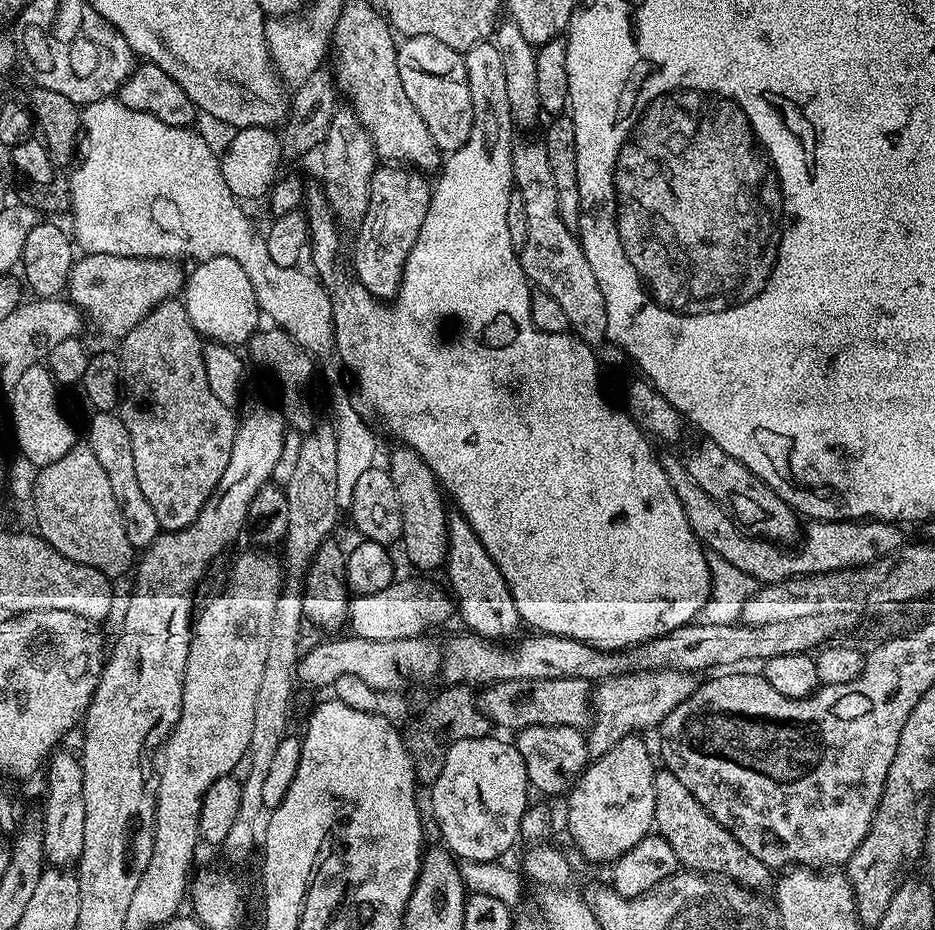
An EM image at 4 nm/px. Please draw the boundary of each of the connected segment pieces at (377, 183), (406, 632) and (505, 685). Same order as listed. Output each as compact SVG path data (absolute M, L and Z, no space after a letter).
M407 166L377 167L370 182L369 208L358 225L356 245L352 248L352 268L355 279L381 302L388 302L396 295L402 282L402 274L406 266L406 258L410 258L410 250L414 250L414 242L418 242L418 234L422 230L422 222L426 222L426 210L430 206L434 188L424 180L419 171Z
M404 580L401 584L389 584L381 592L365 596L353 595L348 608L347 627L353 636L378 642L405 640L411 636L423 637L435 620L444 620L451 612L453 615L453 597L445 589L444 592L436 584L419 584L416 580Z
M582 678L506 680L485 687L481 692L484 693L479 693L478 696L480 708L497 729L519 730L530 726L550 726L551 728L568 726L583 729L593 715L594 688L589 681Z

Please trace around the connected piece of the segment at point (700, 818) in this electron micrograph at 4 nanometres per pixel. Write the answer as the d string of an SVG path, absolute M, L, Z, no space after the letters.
M660 770L654 776L655 831L666 842L670 842L670 850L674 850L677 865L689 872L699 872L705 876L718 876L725 880L732 880L749 890L771 889L774 884L773 869L766 866L766 862L758 862L754 854L750 854L701 806L698 798L674 778L674 774L667 770Z

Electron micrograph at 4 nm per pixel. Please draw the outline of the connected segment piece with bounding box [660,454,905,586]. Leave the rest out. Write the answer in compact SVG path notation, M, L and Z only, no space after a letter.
M661 455L660 465L666 478L670 478L670 486L674 486L674 494L678 494L678 502L682 502L682 510L686 510L686 518L705 549L711 555L720 556L726 562L730 562L732 566L738 566L738 570L750 574L764 586L783 584L797 576L818 576L829 572L859 570L865 568L867 564L875 564L882 556L899 553L905 543L903 534L896 529L899 527L892 522L829 520L809 523L806 535L799 545L800 552L792 553L792 550L777 546L773 541L748 536L740 531L728 511L714 498L710 498L710 494L706 494L706 490L702 490L702 486L698 486L694 478L690 478L679 455L677 457Z

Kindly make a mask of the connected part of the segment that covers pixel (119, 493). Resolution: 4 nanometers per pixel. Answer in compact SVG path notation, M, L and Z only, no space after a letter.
M115 411L91 413L92 421L88 424L86 443L94 450L94 458L106 470L106 478L110 478L110 486L114 490L114 498L118 502L118 510L122 514L122 522L126 526L126 538L130 538L130 546L134 550L143 550L160 537L161 527L150 502L146 502L146 494L142 494L142 486L138 486L138 478L134 471L134 450L130 446L130 434Z

